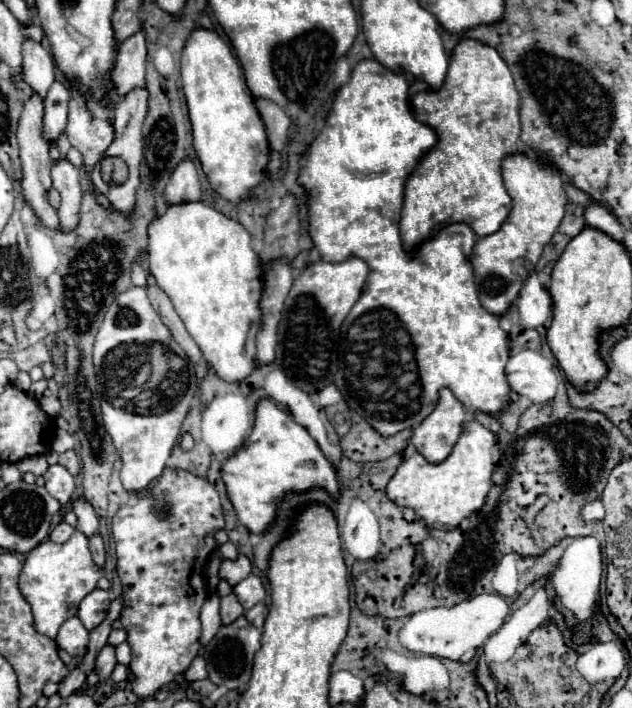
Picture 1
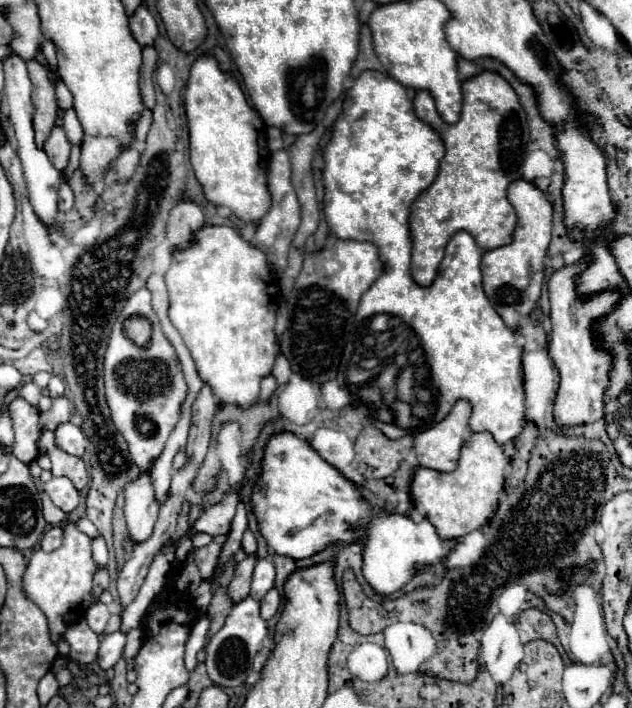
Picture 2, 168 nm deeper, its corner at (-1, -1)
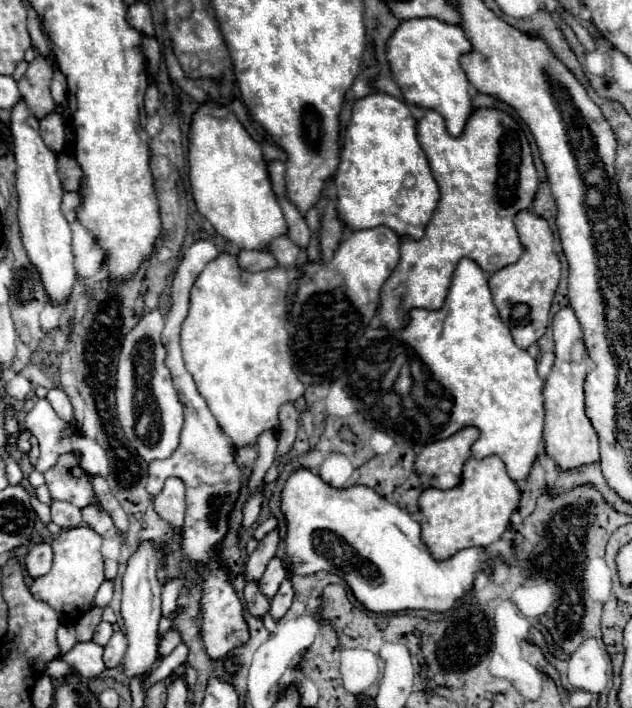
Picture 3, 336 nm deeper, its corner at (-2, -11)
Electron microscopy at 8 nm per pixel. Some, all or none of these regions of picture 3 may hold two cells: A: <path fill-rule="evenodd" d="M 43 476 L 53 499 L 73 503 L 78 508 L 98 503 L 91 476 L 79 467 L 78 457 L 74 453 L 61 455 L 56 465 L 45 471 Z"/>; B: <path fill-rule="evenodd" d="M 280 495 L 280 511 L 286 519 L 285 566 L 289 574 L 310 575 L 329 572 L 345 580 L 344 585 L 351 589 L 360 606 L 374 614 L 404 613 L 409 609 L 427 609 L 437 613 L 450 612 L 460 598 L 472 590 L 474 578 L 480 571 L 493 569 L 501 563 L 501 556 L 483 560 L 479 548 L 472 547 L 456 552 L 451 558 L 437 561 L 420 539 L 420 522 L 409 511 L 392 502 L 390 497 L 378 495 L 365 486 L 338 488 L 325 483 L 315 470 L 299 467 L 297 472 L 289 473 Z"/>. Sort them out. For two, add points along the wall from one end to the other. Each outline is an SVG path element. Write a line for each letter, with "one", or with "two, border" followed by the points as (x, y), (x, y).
A: one
B: one

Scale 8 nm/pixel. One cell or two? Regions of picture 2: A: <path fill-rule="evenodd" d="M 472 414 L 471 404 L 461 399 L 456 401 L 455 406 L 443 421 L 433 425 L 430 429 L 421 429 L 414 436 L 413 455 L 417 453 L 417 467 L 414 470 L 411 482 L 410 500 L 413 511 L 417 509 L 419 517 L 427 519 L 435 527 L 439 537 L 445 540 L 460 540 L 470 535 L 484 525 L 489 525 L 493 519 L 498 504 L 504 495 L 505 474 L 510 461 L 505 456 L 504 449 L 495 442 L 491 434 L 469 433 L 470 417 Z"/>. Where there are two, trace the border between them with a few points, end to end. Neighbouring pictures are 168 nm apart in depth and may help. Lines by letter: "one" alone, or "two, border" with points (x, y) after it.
A: two, border (469, 433), (459, 449), (459, 456), (453, 470), (441, 472), (419, 464), (417, 465)

